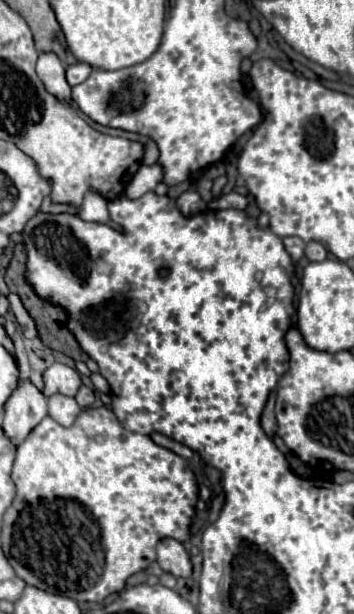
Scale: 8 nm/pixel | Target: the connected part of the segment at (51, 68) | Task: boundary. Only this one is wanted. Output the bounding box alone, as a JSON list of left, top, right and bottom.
[35,53,71,101]

